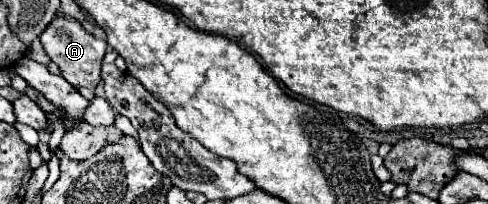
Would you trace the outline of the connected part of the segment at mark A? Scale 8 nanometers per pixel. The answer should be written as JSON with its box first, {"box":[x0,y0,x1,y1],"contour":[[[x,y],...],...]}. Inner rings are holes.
{"box":[41,16,107,100],"contour":[[[57,16],[51,20],[51,24],[41,34],[41,44],[43,44],[43,50],[47,52],[47,56],[51,58],[51,62],[55,62],[59,66],[61,76],[71,86],[75,86],[83,98],[87,98],[87,100],[95,98],[95,88],[101,82],[99,70],[103,64],[107,42],[89,34],[77,20]]]}

